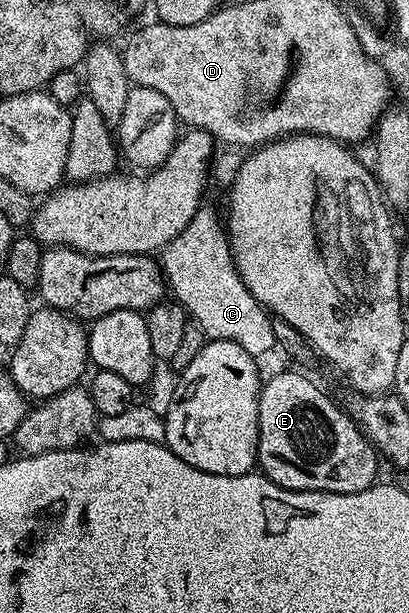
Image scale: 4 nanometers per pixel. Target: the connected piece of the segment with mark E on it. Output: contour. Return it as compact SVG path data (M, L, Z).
M294 371L262 383L257 462L262 476L293 491L356 493L370 489L378 478L380 458L364 430L343 413L309 378Z

